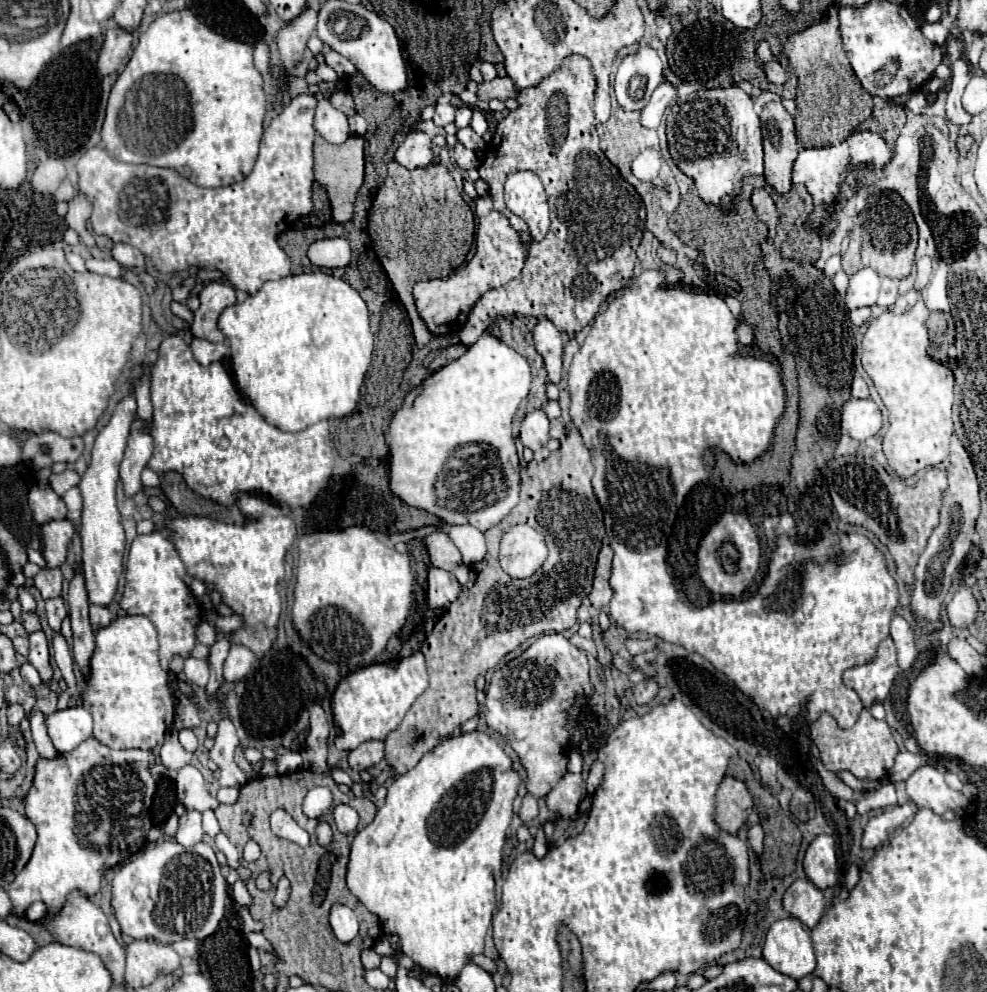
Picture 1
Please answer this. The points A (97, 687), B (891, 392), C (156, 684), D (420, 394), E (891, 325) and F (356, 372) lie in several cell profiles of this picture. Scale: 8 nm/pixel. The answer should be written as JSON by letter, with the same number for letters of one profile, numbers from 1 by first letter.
{"A":1,"B":2,"C":1,"D":3,"E":2,"F":4}

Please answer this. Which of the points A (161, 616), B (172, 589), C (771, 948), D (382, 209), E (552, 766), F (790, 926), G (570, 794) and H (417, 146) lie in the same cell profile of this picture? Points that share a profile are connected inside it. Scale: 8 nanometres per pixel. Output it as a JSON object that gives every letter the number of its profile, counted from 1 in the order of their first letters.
{"A":1,"B":1,"C":2,"D":3,"E":4,"F":2,"G":5,"H":6}

